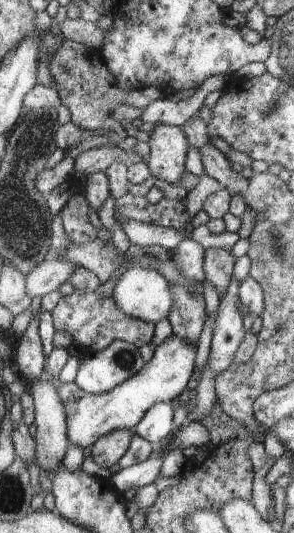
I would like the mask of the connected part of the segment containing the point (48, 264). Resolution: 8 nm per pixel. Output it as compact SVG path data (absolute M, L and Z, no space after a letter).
M46 258L26 277L26 293L31 297L43 298L48 293L59 290L61 284L70 281L77 265L66 260Z

